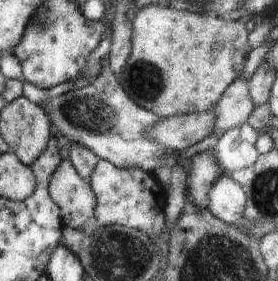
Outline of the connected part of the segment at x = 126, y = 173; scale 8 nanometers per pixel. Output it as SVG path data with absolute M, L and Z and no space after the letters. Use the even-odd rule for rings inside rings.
M99 160L89 181L90 188L97 198L97 210L94 217L101 227L119 224L137 228L146 232L153 242L166 226L165 210L168 204L168 192L156 178L155 172L149 173L139 168L118 168L107 160Z

